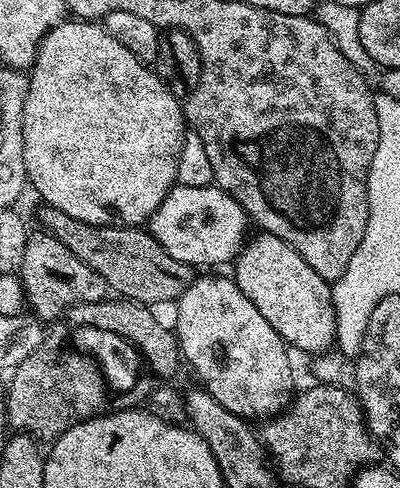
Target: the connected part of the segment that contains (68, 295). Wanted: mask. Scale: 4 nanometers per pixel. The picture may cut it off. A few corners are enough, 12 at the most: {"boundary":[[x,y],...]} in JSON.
{"boundary":[[48,231],[26,238],[29,312],[50,323],[107,296],[106,281]]}

